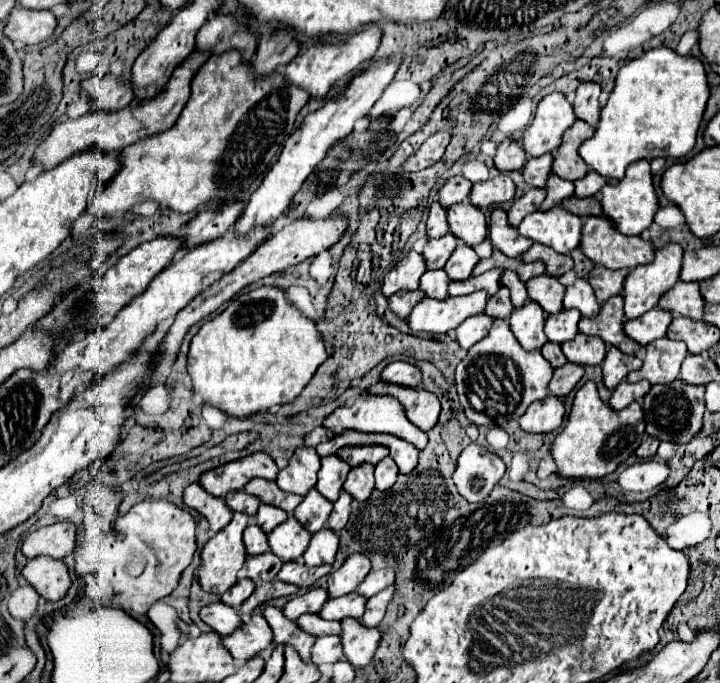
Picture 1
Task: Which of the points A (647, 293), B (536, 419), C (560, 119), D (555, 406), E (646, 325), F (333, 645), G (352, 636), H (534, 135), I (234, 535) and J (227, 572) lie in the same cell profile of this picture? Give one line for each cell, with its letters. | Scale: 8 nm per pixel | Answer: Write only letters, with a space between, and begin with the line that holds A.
A
B D
C H
E
F
G
I J

